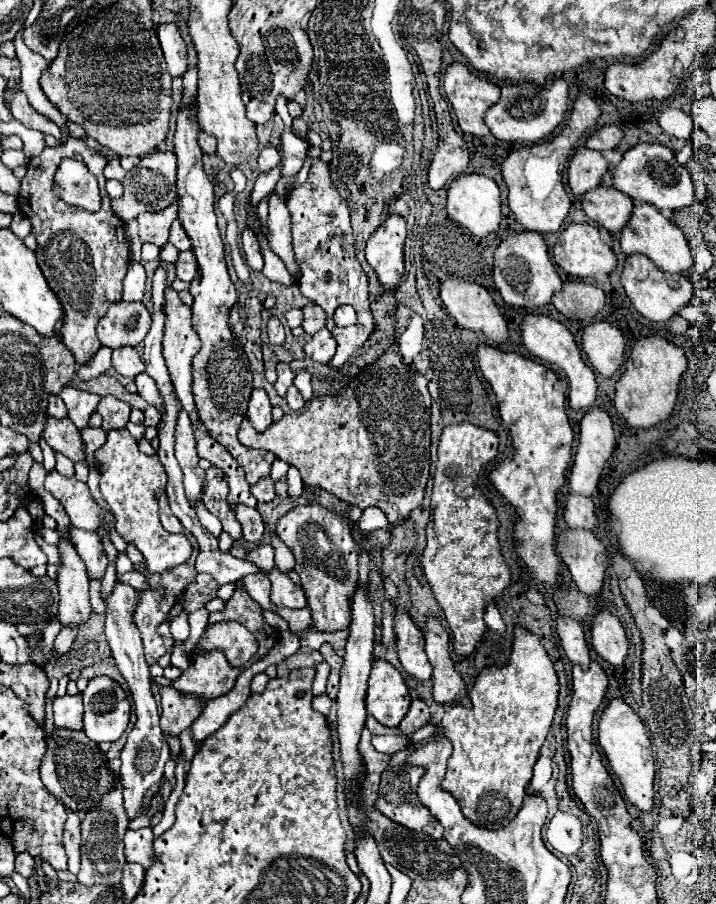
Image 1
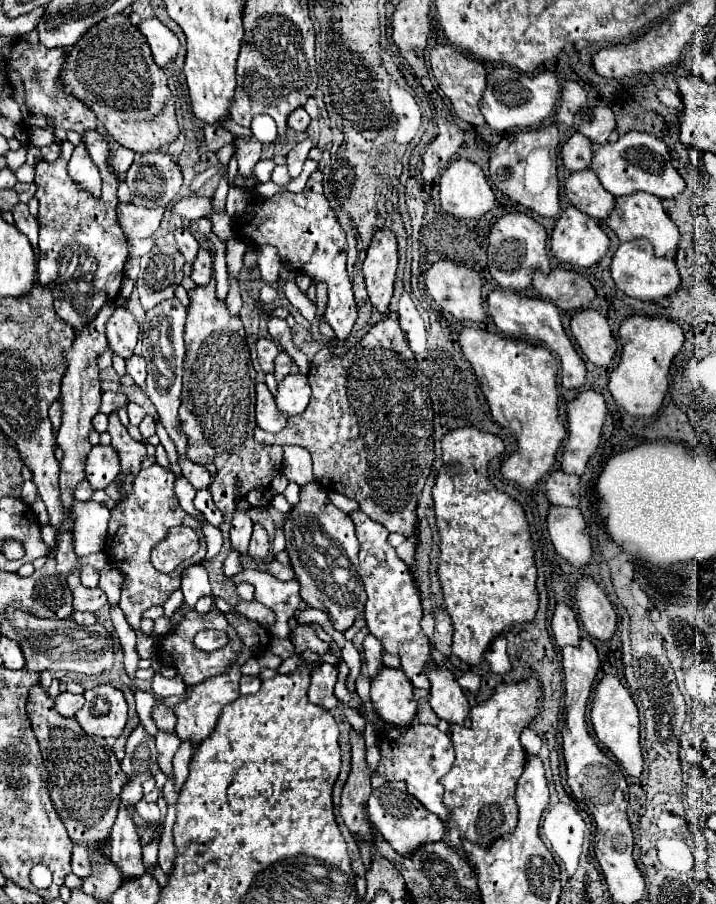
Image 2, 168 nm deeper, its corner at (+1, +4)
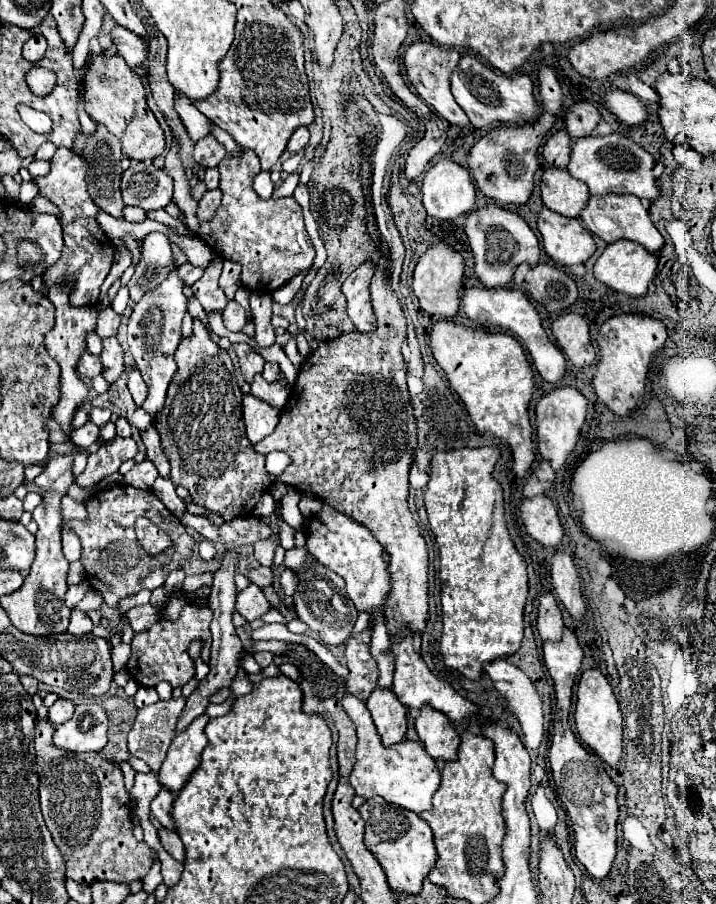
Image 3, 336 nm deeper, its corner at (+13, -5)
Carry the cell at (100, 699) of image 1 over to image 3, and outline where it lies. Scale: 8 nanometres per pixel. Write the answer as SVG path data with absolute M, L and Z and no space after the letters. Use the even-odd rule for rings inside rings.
M97 702L77 704L71 720L57 726L53 742L69 752L99 752L107 744L107 712Z

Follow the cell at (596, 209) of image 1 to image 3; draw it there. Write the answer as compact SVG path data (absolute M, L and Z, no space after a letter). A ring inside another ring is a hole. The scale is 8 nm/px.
M547 168L541 178L541 198L547 208L567 218L579 218L587 206L589 188L565 168Z

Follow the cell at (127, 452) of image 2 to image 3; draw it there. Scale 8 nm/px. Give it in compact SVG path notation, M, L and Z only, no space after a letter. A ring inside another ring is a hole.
M91 408L91 422L97 424L99 428L103 428L111 418L111 412L105 408Z

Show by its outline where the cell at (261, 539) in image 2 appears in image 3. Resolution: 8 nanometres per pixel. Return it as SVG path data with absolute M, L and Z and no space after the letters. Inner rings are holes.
M257 566L257 568L251 568L251 570L249 570L247 578L249 578L253 584L265 588L265 586L271 586L271 582L273 582L273 572L271 572L271 568Z

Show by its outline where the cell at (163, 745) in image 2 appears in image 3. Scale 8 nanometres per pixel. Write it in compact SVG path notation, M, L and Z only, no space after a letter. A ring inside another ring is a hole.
M161 786L159 796L155 796L155 800L151 800L151 812L153 812L153 816L155 816L163 826L167 826L167 828L171 828L171 830L175 828L175 826L173 826L173 820L171 820L171 816L169 816L173 798L175 798L175 794L173 794L171 790L167 790L167 788Z

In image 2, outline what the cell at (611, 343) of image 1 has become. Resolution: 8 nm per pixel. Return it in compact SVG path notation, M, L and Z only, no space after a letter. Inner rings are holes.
M583 309L571 317L571 333L583 355L599 367L607 367L617 353L607 319L595 309Z

